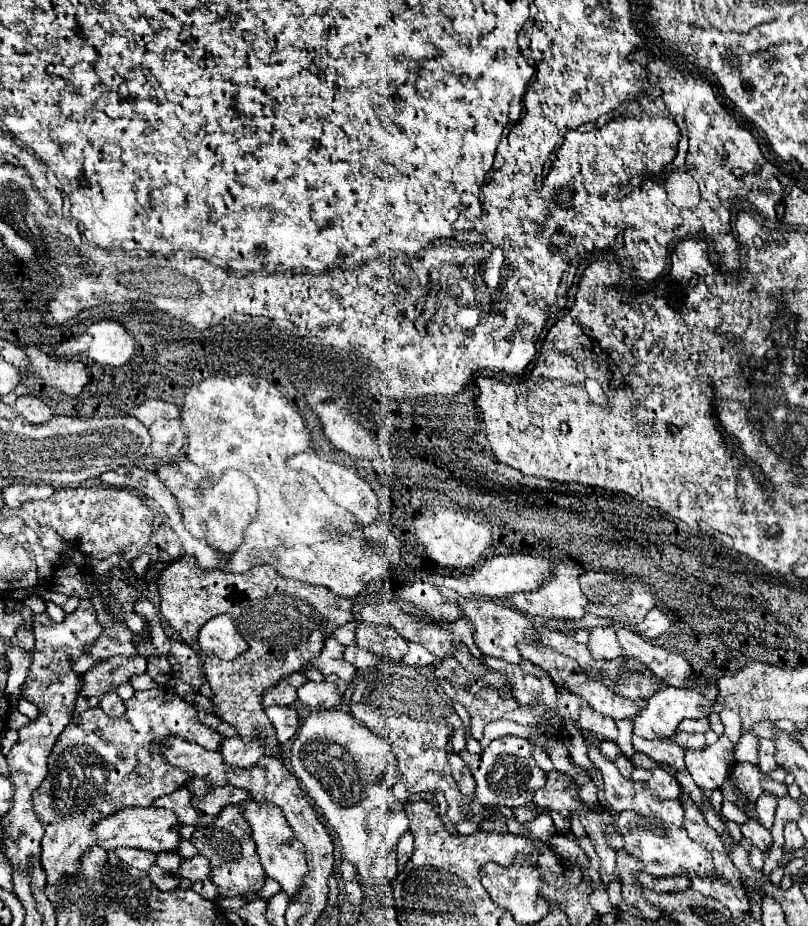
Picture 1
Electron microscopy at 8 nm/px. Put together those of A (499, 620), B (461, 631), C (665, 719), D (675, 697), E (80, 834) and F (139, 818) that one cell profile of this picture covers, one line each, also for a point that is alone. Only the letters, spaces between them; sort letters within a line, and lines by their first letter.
A
B
C D
E
F

